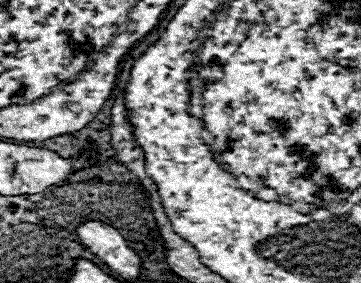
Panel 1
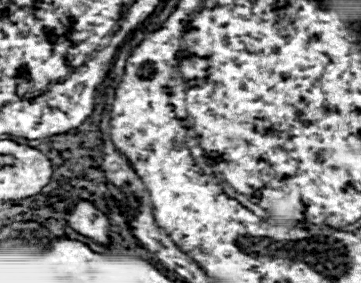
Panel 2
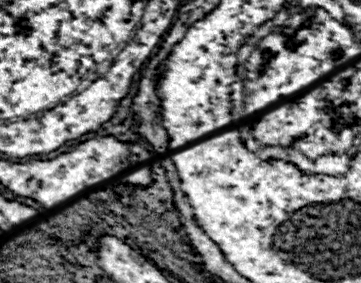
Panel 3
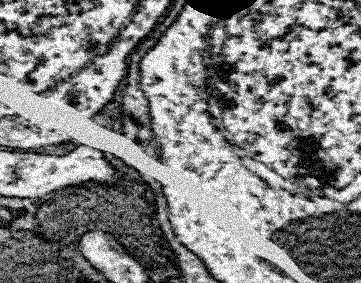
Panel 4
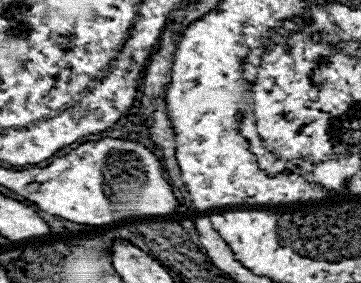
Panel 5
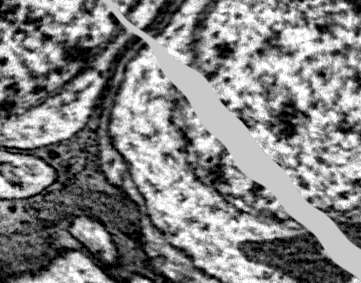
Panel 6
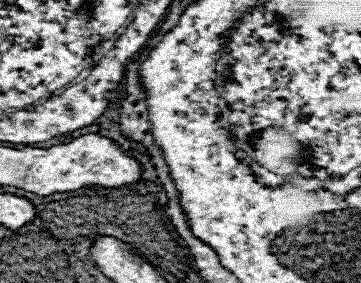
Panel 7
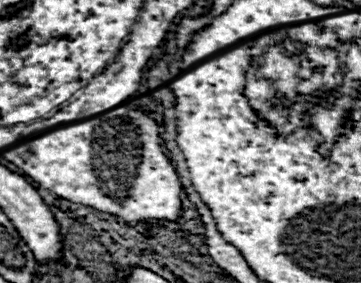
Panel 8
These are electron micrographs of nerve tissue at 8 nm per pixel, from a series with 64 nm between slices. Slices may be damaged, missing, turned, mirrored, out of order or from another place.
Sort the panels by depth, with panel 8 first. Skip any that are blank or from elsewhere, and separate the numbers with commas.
8, 5, 3, 7, 4, 1, 6, 2

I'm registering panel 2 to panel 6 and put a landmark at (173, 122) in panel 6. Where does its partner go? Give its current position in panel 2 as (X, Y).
(182, 112)

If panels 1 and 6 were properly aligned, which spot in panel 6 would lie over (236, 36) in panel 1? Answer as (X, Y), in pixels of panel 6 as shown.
(249, 21)

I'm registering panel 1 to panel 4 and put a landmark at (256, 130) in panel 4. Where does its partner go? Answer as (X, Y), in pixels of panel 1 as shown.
(252, 136)

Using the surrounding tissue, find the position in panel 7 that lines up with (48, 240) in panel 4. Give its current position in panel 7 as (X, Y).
(52, 234)

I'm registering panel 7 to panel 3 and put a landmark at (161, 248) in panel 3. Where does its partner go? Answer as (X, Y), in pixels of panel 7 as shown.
(164, 254)

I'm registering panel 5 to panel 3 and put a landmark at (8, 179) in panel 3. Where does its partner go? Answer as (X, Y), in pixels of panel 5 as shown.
(5, 183)

